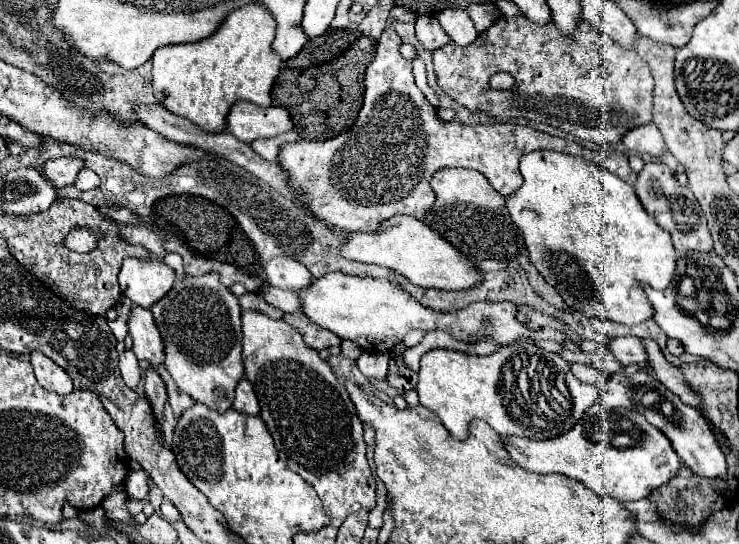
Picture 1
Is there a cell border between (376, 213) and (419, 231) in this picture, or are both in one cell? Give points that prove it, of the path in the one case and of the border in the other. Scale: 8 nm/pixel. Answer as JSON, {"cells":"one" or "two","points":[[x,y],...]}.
{"cells":"two","points":[[348,234],[358,231],[364,233],[376,232],[376,229],[379,229],[384,221],[388,221],[389,218],[396,215],[407,215],[424,219]]}

